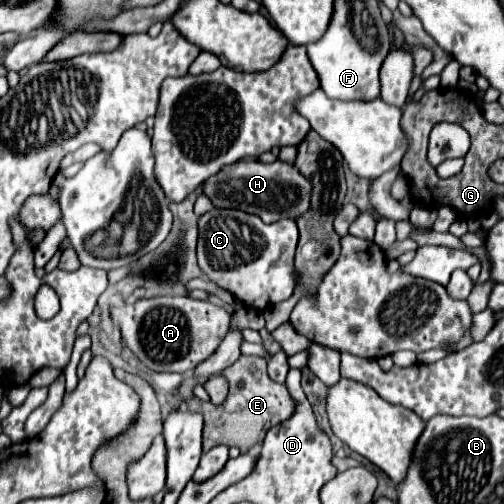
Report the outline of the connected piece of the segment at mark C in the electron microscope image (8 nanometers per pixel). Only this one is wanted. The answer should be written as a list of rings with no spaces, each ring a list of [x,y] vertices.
[[[213,208],[199,218],[199,268],[217,286],[233,292],[245,306],[265,310],[293,296],[293,256],[297,238],[299,232],[293,220],[265,224],[259,216],[241,210]]]

